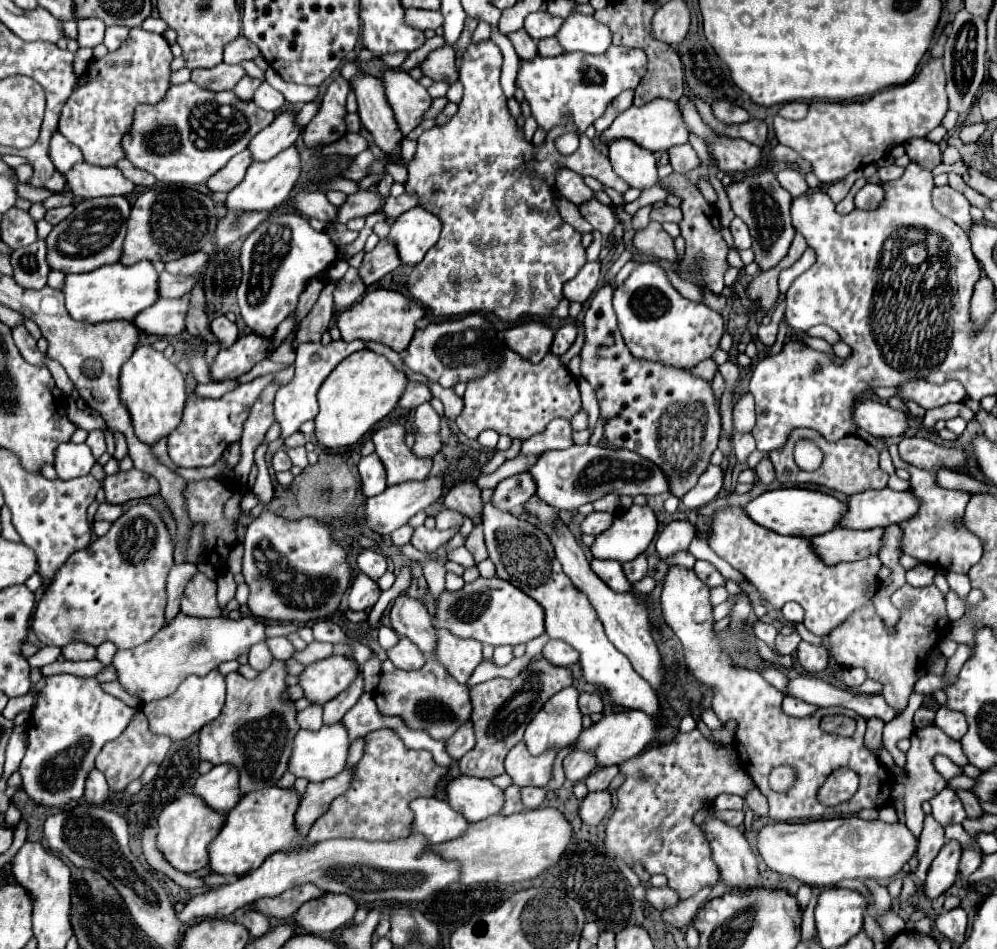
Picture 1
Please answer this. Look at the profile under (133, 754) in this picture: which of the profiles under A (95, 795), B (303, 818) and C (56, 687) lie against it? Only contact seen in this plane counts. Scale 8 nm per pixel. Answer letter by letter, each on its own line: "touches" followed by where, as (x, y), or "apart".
A: touches (105, 779)
B: apart
C: touches (114, 739)

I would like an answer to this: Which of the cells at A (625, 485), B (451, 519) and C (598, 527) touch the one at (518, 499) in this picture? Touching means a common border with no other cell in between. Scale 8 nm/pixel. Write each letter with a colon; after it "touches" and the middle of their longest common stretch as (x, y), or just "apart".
A: touches (534, 481)
B: apart
C: apart

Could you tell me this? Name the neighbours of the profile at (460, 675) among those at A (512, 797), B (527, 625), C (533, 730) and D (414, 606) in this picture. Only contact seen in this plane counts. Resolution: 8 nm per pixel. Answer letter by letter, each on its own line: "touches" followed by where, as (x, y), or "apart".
A: apart
B: touches (459, 636)
C: apart
D: touches (435, 642)

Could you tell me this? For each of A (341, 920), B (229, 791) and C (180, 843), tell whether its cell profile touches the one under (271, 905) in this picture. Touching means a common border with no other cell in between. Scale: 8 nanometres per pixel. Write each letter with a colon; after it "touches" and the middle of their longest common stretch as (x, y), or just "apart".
A: touches (306, 902)
B: apart
C: apart

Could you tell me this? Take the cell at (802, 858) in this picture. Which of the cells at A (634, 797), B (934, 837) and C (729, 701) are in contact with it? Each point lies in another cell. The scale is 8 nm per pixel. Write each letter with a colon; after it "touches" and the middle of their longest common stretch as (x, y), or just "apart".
A: apart
B: touches (917, 846)
C: touches (812, 819)

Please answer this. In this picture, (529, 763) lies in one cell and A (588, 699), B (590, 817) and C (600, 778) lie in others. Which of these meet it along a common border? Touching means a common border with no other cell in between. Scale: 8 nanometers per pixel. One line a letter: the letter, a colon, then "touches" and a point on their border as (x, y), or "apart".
A: apart
B: apart
C: apart

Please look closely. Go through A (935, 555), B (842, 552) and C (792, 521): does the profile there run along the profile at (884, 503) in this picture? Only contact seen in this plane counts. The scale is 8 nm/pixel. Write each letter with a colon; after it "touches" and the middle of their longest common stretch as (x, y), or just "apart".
A: touches (918, 509)
B: touches (862, 529)
C: touches (844, 513)

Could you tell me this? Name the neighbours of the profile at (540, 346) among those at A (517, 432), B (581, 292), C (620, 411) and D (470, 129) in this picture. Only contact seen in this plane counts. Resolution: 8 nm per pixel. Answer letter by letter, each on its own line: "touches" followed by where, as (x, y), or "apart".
A: touches (524, 357)
B: apart
C: apart
D: touches (528, 319)

